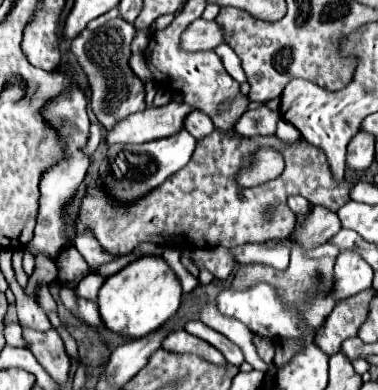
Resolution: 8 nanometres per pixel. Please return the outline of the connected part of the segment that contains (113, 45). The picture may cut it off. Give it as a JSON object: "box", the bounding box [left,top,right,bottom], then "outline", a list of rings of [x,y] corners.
{"box":[72,16,146,130],"outline":[[[120,16],[114,20],[108,20],[98,30],[84,28],[74,40],[72,40],[72,52],[78,58],[78,64],[86,72],[90,80],[90,106],[100,124],[106,130],[112,130],[118,122],[122,122],[126,116],[140,112],[146,108],[144,104],[144,84],[132,74],[128,68],[130,58],[130,42],[134,38],[136,28],[122,20]]]}

